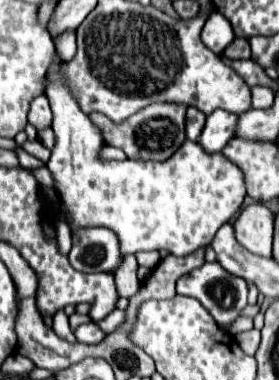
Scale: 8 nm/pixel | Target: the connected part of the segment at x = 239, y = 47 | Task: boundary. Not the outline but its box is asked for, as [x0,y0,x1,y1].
[223,39,251,59]

